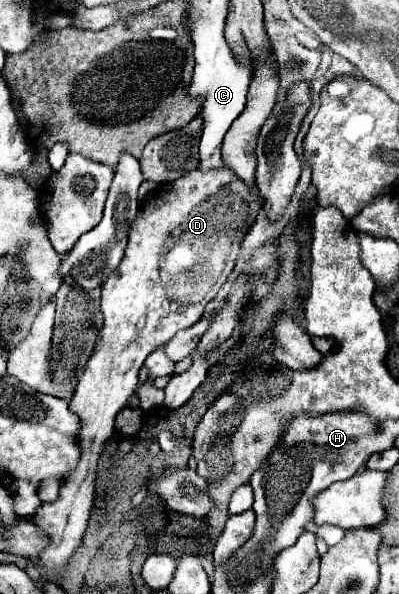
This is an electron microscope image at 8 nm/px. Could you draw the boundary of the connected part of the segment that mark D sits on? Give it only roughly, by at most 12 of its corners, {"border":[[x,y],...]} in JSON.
{"border":[[193,170],[141,204],[69,410],[81,458],[33,524],[81,544],[145,358],[201,320],[261,196]]}

